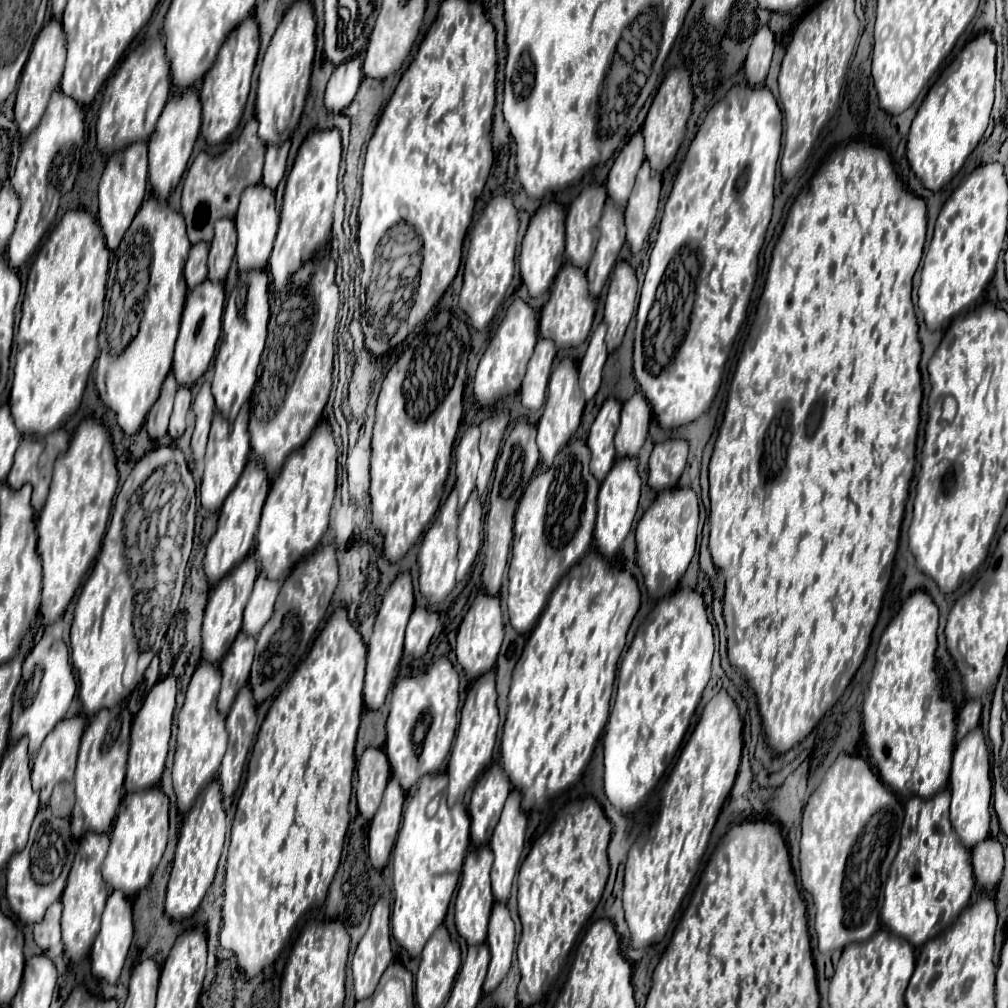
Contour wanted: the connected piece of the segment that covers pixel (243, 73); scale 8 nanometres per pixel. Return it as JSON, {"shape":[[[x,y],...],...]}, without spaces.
{"shape":[[[247,17],[225,39],[215,63],[211,65],[211,71],[207,71],[207,75],[203,77],[203,85],[199,91],[199,99],[203,107],[201,135],[205,137],[207,143],[211,145],[221,143],[237,129],[247,95],[249,95],[249,85],[251,85],[251,75],[253,75],[257,53],[259,53],[259,27],[257,27],[255,17]]]}

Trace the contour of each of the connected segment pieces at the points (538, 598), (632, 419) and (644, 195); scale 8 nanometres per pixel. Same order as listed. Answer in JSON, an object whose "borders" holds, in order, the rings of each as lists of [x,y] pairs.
{"borders":[[[[571,439],[555,457],[555,463],[527,483],[515,509],[513,551],[509,563],[507,611],[517,633],[529,633],[559,579],[591,547],[595,527],[597,479],[589,471],[589,449],[583,439]]],[[[635,391],[621,409],[621,423],[615,435],[617,457],[637,457],[639,449],[647,437],[647,427],[651,419],[651,407],[641,391]]],[[[643,161],[643,167],[639,169],[639,175],[635,179],[635,187],[631,191],[631,199],[627,201],[627,211],[625,211],[627,243],[631,245],[633,253],[639,253],[647,243],[649,231],[657,215],[659,191],[661,191],[661,177],[653,173],[647,161]]]]}

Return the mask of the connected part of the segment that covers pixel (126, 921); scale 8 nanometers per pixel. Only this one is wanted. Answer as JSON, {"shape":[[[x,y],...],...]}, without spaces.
{"shape":[[[113,891],[107,897],[103,919],[101,919],[101,931],[97,933],[97,937],[93,941],[93,947],[91,947],[91,953],[89,953],[89,957],[91,957],[91,971],[93,971],[93,975],[97,979],[103,979],[107,983],[115,983],[117,981],[117,977],[121,973],[121,967],[125,963],[129,945],[131,945],[131,939],[133,939],[131,901],[121,891]]]}

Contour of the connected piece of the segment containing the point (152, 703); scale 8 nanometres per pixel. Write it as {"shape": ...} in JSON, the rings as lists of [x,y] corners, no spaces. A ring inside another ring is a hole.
{"shape":[[[173,675],[161,677],[151,691],[147,693],[139,713],[133,719],[131,725],[131,751],[129,751],[129,761],[127,761],[127,775],[125,775],[125,791],[141,791],[155,787],[161,779],[163,767],[165,767],[165,757],[169,749],[169,739],[171,739],[171,721],[173,721],[173,711],[175,711],[175,695],[177,695],[177,681]]]}

